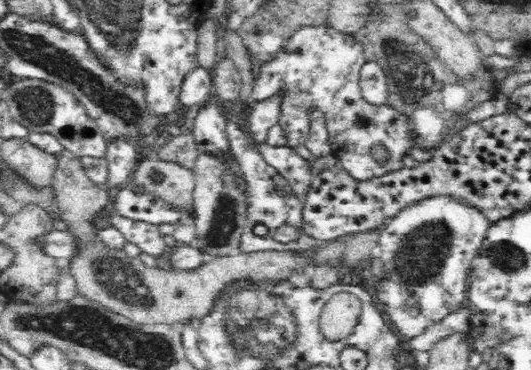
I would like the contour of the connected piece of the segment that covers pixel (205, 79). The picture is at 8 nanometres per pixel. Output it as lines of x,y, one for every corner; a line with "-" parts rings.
203,67
195,68
187,74
186,78
180,84
178,100
179,111
178,118
181,119
184,113
191,110
193,106
201,104
203,100
209,97
212,87
212,72

